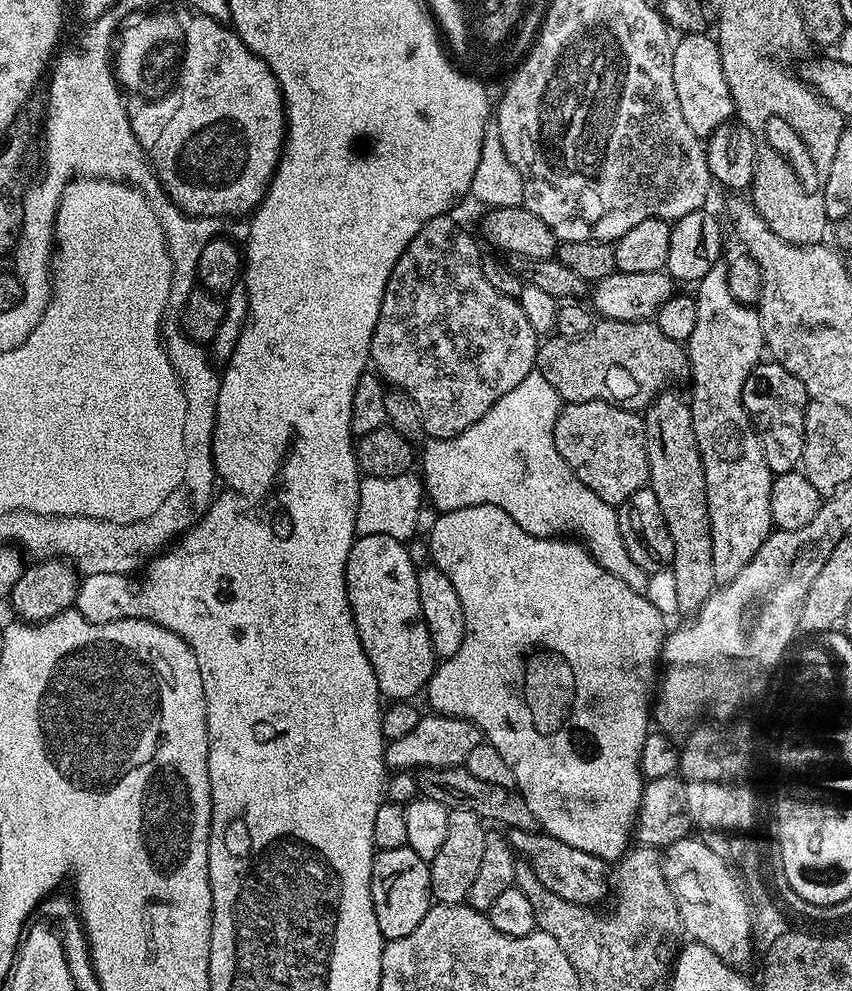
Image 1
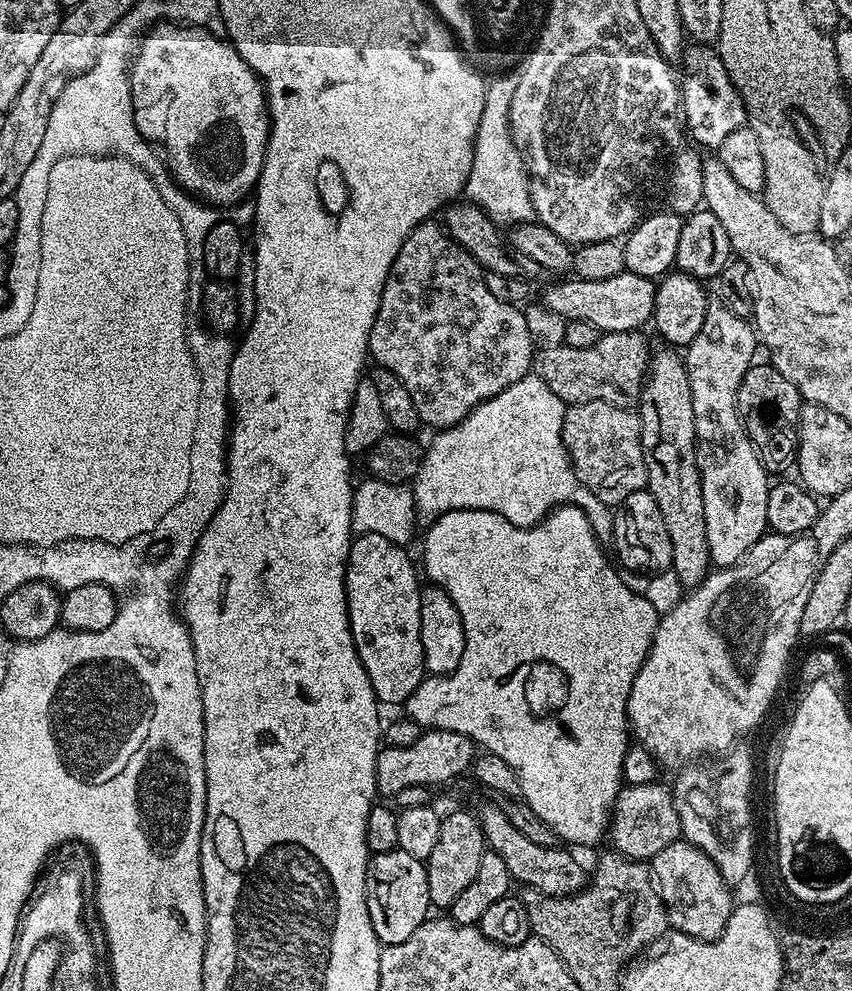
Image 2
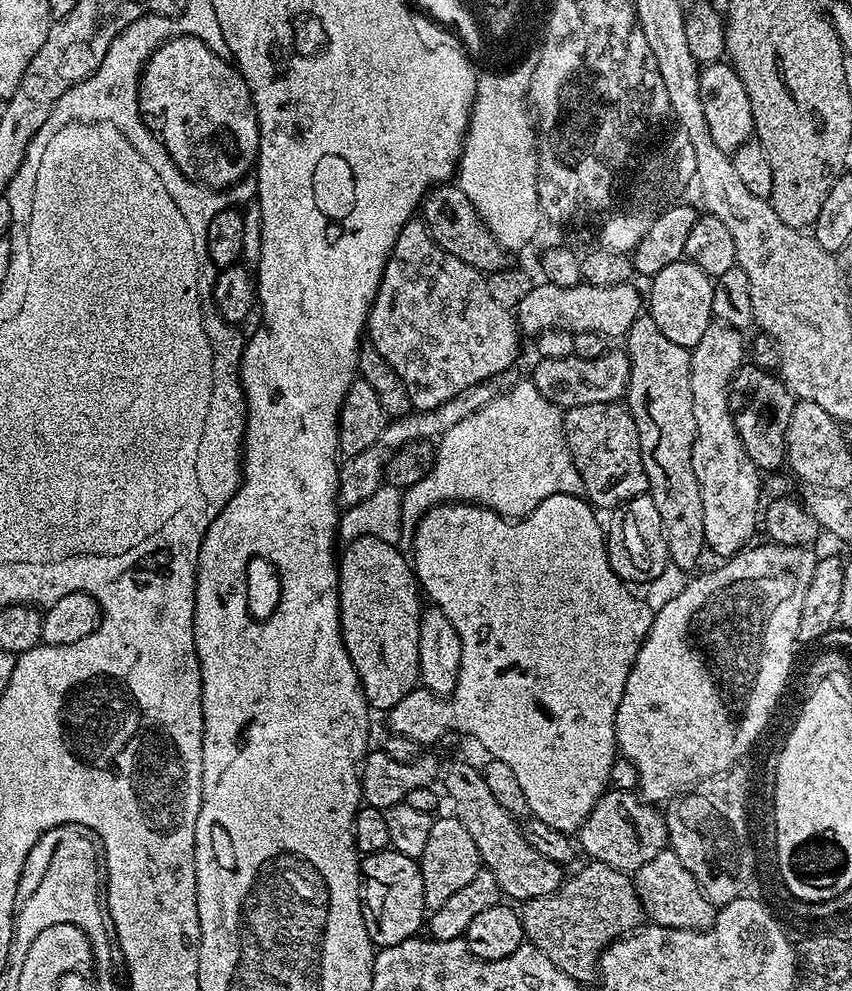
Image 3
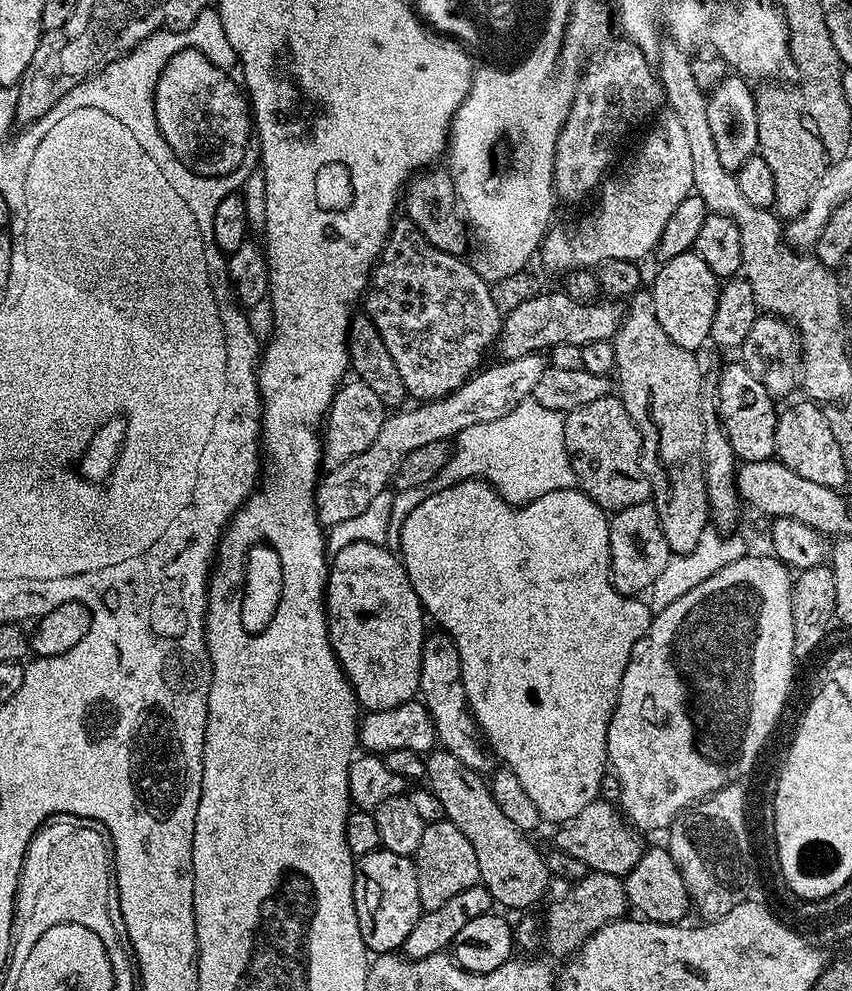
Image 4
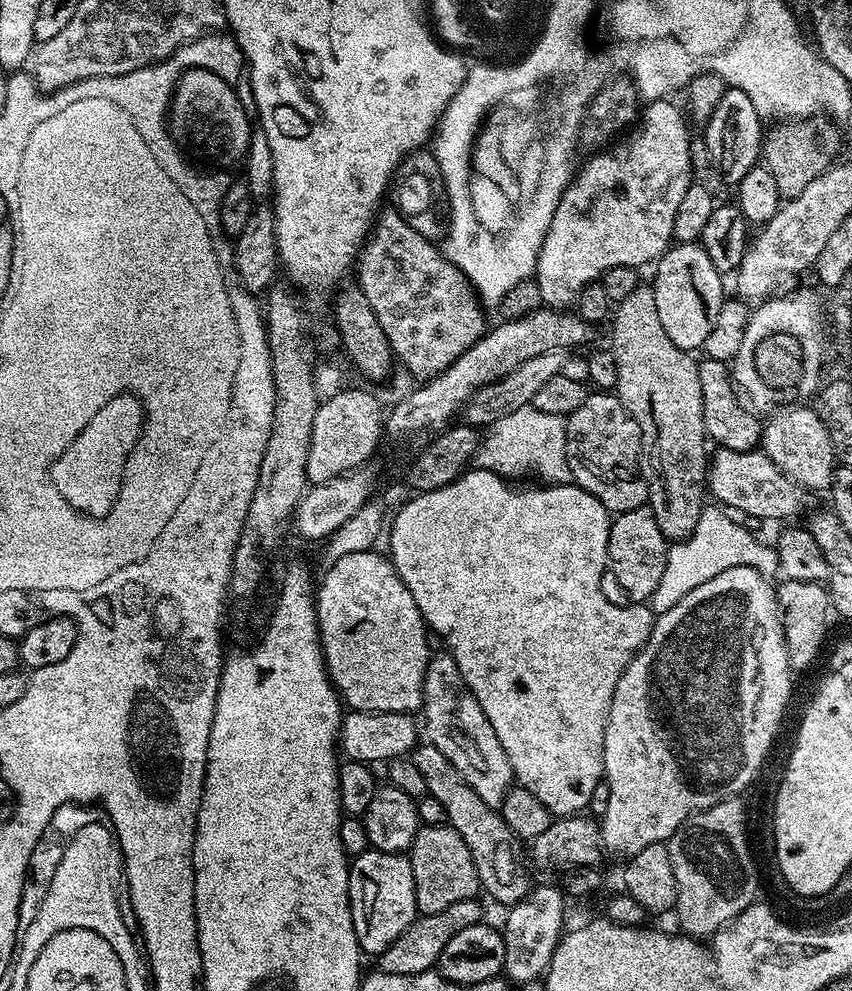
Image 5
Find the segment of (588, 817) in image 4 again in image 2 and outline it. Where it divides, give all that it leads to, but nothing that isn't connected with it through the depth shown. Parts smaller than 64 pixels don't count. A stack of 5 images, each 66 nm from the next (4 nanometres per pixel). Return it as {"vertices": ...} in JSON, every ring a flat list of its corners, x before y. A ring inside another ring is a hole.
{"vertices":[[663,782,634,786,629,784,621,787,616,795,616,805,612,808,610,821,610,840,617,853,623,859,650,862,666,846,681,839,678,810,675,808,673,789]]}

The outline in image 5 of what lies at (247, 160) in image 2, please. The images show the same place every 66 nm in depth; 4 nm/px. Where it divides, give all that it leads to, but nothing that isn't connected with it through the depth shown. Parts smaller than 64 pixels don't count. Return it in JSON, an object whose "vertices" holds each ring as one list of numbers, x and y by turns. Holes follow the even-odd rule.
{"vertices":[[190,68,180,73,172,94,170,103,170,131,181,145,189,144,197,148,204,156,213,156,216,160,238,161,248,150,249,136,253,125,248,125,248,112,244,109,242,101,236,97,235,87,224,81,218,74,211,73,209,69]]}

